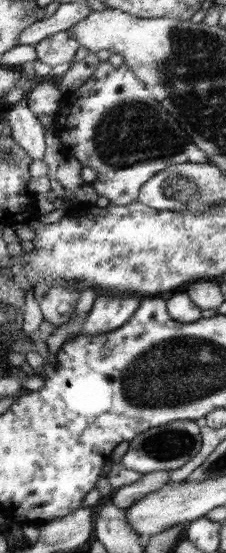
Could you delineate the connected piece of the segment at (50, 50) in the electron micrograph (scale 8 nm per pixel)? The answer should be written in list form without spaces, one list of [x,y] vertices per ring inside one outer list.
[[[62,31],[35,45],[37,59],[52,68],[64,64],[75,63],[75,55],[77,53],[80,42],[74,34]]]

